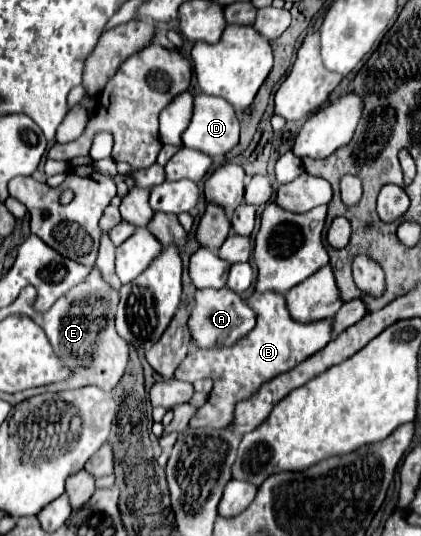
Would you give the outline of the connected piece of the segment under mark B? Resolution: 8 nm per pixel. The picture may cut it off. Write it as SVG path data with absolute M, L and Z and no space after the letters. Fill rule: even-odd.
M255 291L247 299L247 305L255 309L257 317L257 325L247 337L243 337L233 347L195 349L195 351L191 349L187 357L179 363L179 369L175 369L175 377L181 381L197 381L197 379L213 381L213 389L209 393L207 403L195 411L195 417L189 421L189 427L213 427L213 429L227 427L233 419L233 409L239 401L257 393L257 389L275 375L297 367L301 361L323 349L333 339L331 321L327 319L315 323L293 321L287 311L285 297L281 293Z

